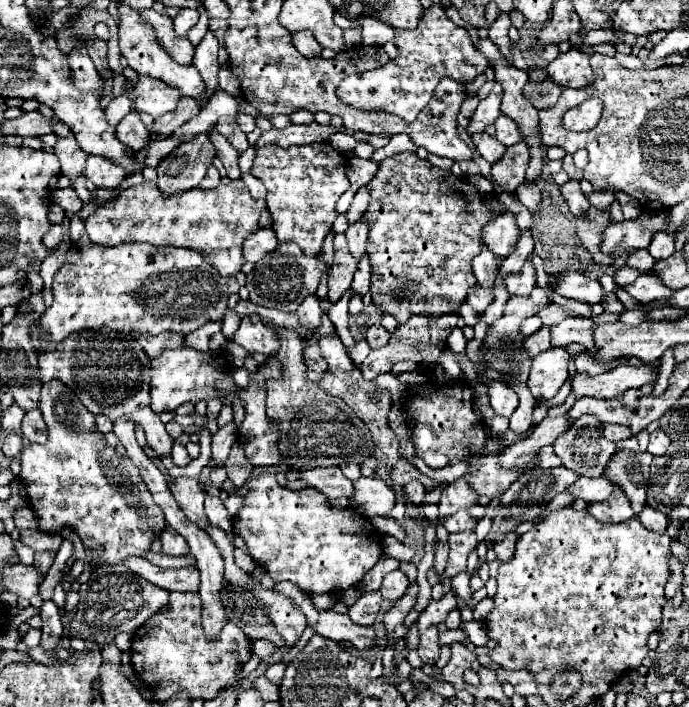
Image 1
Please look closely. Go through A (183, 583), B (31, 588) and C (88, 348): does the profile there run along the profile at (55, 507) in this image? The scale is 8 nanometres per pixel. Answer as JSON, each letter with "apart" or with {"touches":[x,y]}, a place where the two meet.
{"A":{"touches":[130,556]},"B":"apart","C":{"touches":[73,392]}}

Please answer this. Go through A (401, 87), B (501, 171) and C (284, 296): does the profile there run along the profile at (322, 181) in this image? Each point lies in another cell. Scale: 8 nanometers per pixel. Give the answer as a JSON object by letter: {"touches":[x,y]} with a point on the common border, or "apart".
{"A":"apart","B":"apart","C":{"touches":[299,248]}}

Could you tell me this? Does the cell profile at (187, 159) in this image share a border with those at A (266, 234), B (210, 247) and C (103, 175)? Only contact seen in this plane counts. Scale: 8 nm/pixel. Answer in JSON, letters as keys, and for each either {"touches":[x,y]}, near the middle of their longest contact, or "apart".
{"A":"apart","B":{"touches":[174,192]},"C":"apart"}

